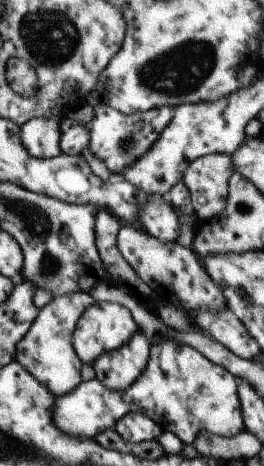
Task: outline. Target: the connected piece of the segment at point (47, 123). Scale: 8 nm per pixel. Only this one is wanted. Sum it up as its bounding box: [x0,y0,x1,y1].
[20,118,62,159]

